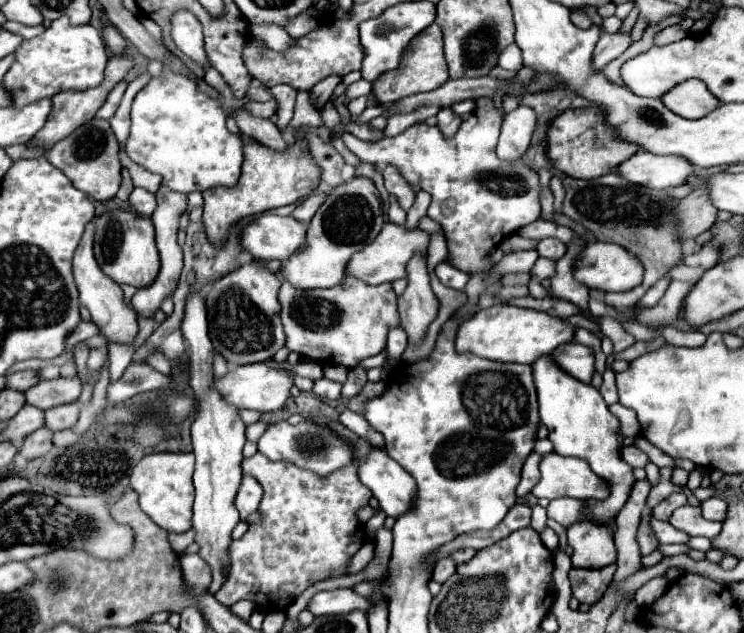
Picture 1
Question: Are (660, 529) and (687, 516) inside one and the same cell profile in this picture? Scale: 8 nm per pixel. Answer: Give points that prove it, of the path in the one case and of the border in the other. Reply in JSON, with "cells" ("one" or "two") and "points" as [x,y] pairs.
{"cells":"two","points":[[669,522],[674,527],[676,527],[676,529],[679,529],[680,531],[685,531],[686,533],[688,533],[688,535],[691,535],[691,537]]}

